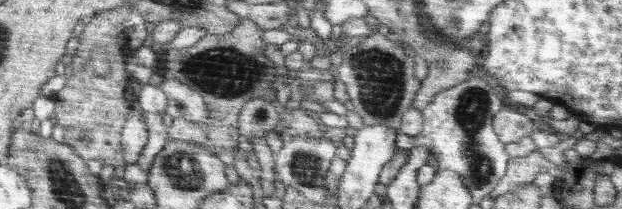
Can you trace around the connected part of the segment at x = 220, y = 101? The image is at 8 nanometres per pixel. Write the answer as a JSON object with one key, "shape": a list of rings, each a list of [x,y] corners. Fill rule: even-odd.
{"shape":[[[241,18],[231,33],[225,35],[205,34],[193,47],[185,49],[166,49],[158,62],[155,70],[165,76],[172,76],[191,89],[200,91],[200,96],[205,100],[209,111],[210,123],[208,127],[195,124],[183,117],[174,118],[168,128],[170,140],[183,141],[185,143],[201,143],[207,150],[221,153],[223,151],[237,150],[240,132],[238,131],[238,116],[250,99],[261,98],[271,103],[285,125],[284,139],[288,135],[307,135],[307,137],[325,137],[327,127],[323,125],[303,125],[313,123],[315,119],[309,115],[303,115],[304,111],[290,111],[275,103],[273,91],[273,79],[276,79],[275,65],[263,55],[265,42],[262,35],[265,29],[249,18]]]}

